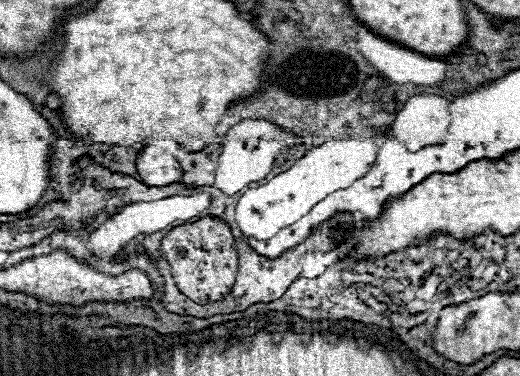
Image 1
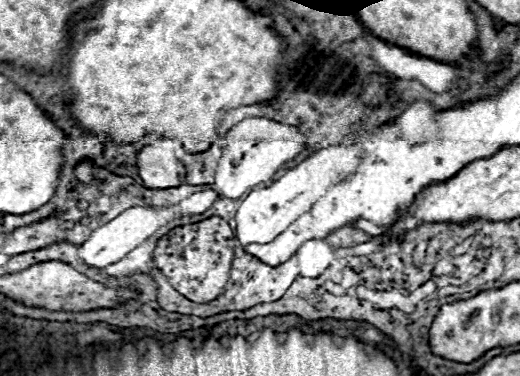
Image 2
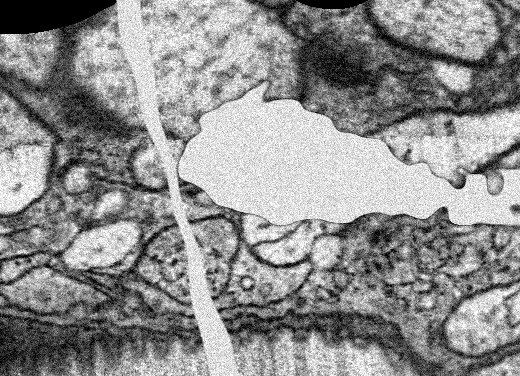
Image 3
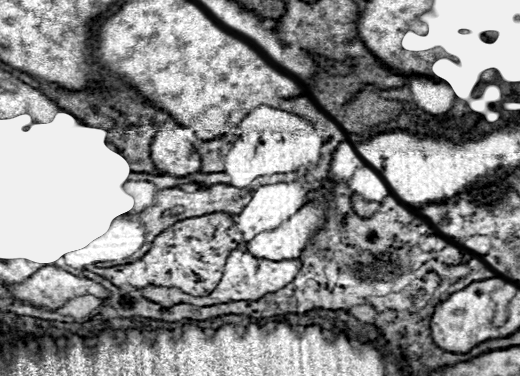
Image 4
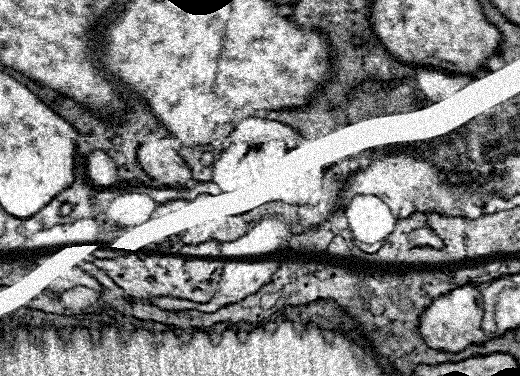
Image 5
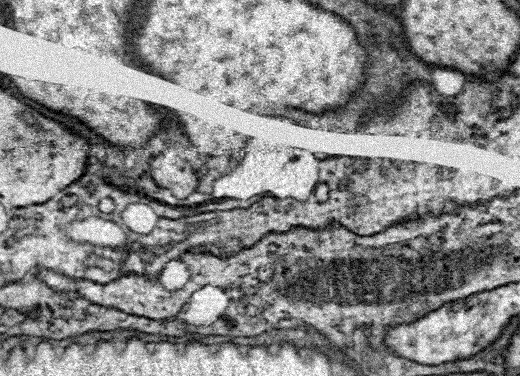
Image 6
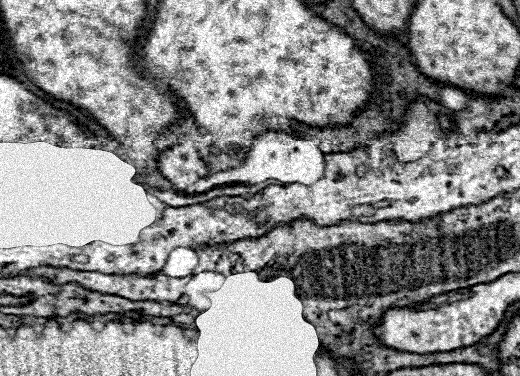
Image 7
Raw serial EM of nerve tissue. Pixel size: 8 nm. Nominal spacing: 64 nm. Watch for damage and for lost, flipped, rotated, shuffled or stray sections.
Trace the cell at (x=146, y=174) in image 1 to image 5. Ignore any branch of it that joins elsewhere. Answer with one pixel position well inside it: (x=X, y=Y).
(x=157, y=158)

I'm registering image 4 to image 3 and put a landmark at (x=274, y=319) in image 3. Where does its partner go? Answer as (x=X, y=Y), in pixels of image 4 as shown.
(x=267, y=315)

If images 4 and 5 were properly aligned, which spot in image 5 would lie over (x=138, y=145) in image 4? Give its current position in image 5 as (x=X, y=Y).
(x=123, y=154)

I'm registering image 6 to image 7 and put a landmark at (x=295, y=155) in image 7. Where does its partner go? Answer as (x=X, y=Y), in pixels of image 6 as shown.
(x=292, y=166)

